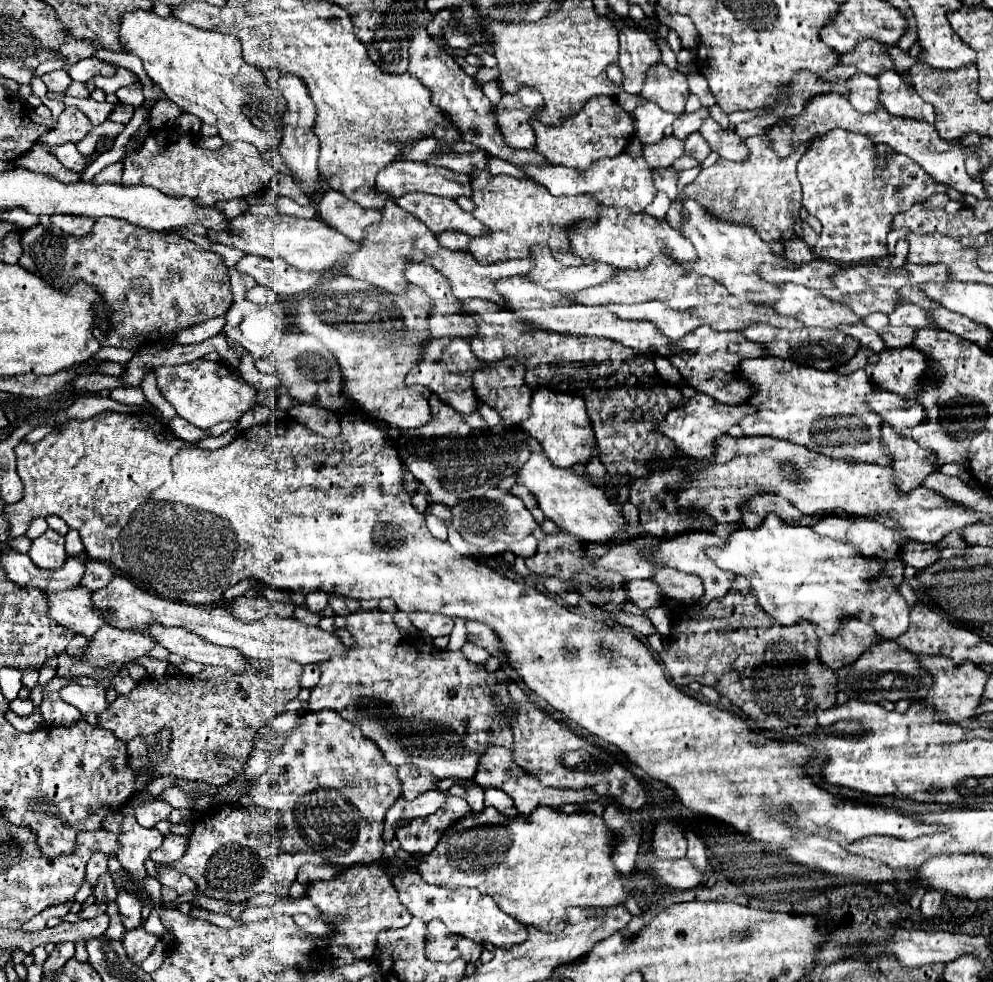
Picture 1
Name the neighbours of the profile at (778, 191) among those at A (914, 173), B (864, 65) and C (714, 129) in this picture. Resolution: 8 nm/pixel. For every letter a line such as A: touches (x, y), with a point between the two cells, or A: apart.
A: touches (796, 173)
B: apart
C: touches (739, 161)

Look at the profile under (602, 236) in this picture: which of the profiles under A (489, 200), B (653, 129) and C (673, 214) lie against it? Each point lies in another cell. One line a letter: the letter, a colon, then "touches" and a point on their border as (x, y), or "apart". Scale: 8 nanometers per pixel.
A: touches (590, 221)
B: apart
C: touches (670, 225)

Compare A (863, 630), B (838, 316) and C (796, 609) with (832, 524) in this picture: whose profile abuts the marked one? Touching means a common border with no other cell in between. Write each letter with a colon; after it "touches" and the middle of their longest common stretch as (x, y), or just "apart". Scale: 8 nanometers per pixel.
A: apart
B: apart
C: touches (825, 535)

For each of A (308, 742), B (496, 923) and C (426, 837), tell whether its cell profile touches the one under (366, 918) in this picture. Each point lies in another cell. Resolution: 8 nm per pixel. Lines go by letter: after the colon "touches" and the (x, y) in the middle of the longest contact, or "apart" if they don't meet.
A: touches (368, 864)
B: touches (399, 900)
C: apart

